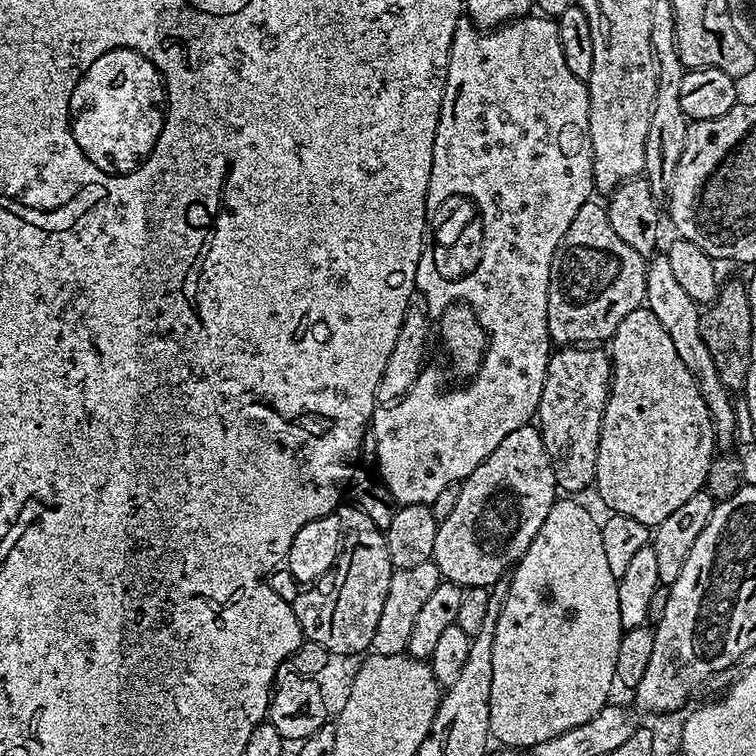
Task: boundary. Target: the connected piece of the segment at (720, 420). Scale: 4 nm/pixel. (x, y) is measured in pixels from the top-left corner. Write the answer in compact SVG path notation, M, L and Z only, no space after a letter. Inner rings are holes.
M656 254L647 261L648 277L644 298L646 307L652 311L654 318L662 322L666 334L670 334L670 342L674 342L674 350L678 350L678 358L686 365L686 370L694 378L698 390L702 394L702 402L706 402L706 410L712 419L712 429L716 435L716 446L720 450L728 450L731 444L737 443L734 396L718 376L718 366L714 366L714 358L710 350L706 350L706 342L702 342L700 329L701 305L682 290L682 286L674 279L670 270L670 258L667 254Z

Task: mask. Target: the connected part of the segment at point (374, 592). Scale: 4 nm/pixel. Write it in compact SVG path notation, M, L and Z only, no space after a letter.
M338 506L333 512L338 516L338 540L336 540L336 552L346 552L342 558L342 564L334 574L326 578L318 586L318 590L310 593L310 600L320 604L320 609L312 608L307 612L302 606L296 608L296 617L300 623L300 631L307 639L318 642L318 646L326 646L330 654L350 654L360 656L367 653L372 646L374 630L378 630L378 617L382 614L382 606L386 606L386 594L390 590L390 578L393 574L388 543L384 540L384 532L362 510L351 506Z

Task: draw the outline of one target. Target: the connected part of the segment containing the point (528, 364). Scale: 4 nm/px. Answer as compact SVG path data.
M529 14L521 16L518 20L510 20L506 24L501 24L499 28L487 30L476 27L467 18L461 19L454 30L452 49L448 59L446 86L442 94L442 110L438 118L438 130L434 134L434 154L426 194L428 223L424 249L420 252L420 261L416 271L416 292L424 295L423 307L427 315L432 318L439 318L452 304L461 303L471 307L487 332L487 348L481 368L476 376L463 385L465 388L452 388L447 392L444 389L443 374L436 368L425 366L403 397L391 404L377 406L372 411L370 431L377 439L378 476L390 490L390 494L394 494L397 505L426 504L431 506L434 498L438 498L438 494L442 494L446 486L464 481L496 449L498 442L506 438L506 434L514 434L514 430L529 423L537 415L550 355L548 287L550 286L552 259L566 230L570 230L570 222L574 222L574 214L578 214L578 210L582 210L582 206L589 203L593 196L588 85L574 74L570 74L570 66L566 66L566 58L562 58L562 42L558 42L558 26L555 19L539 14Z

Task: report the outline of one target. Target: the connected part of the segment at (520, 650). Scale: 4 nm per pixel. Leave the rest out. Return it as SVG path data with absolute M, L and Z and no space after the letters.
M560 498L556 505L546 514L546 522L542 522L542 530L530 542L530 550L510 572L508 597L502 606L502 614L498 618L498 626L494 634L494 682L490 682L490 736L493 741L501 740L501 745L513 750L530 750L538 742L546 742L567 728L582 726L582 722L590 722L598 710L609 703L612 686L617 683L615 662L618 658L618 646L622 629L618 618L618 586L617 576L610 574L610 565L606 563L606 554L602 550L602 534L600 524L580 504L575 504L575 499Z

